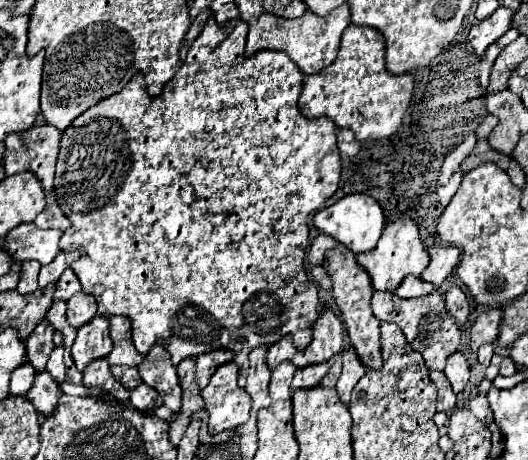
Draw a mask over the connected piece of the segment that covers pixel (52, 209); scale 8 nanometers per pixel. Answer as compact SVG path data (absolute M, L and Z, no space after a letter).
M50 194L46 200L48 200L46 208L36 216L34 224L36 224L38 228L56 228L56 230L66 230L66 228L70 226L70 220L68 220L68 218L62 214L62 210L58 208L58 204L56 204L56 196Z

